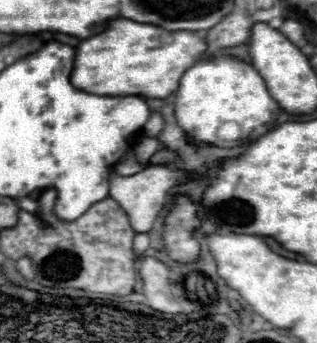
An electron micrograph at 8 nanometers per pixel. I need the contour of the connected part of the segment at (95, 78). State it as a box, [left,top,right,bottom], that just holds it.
[72,18,208,98]

